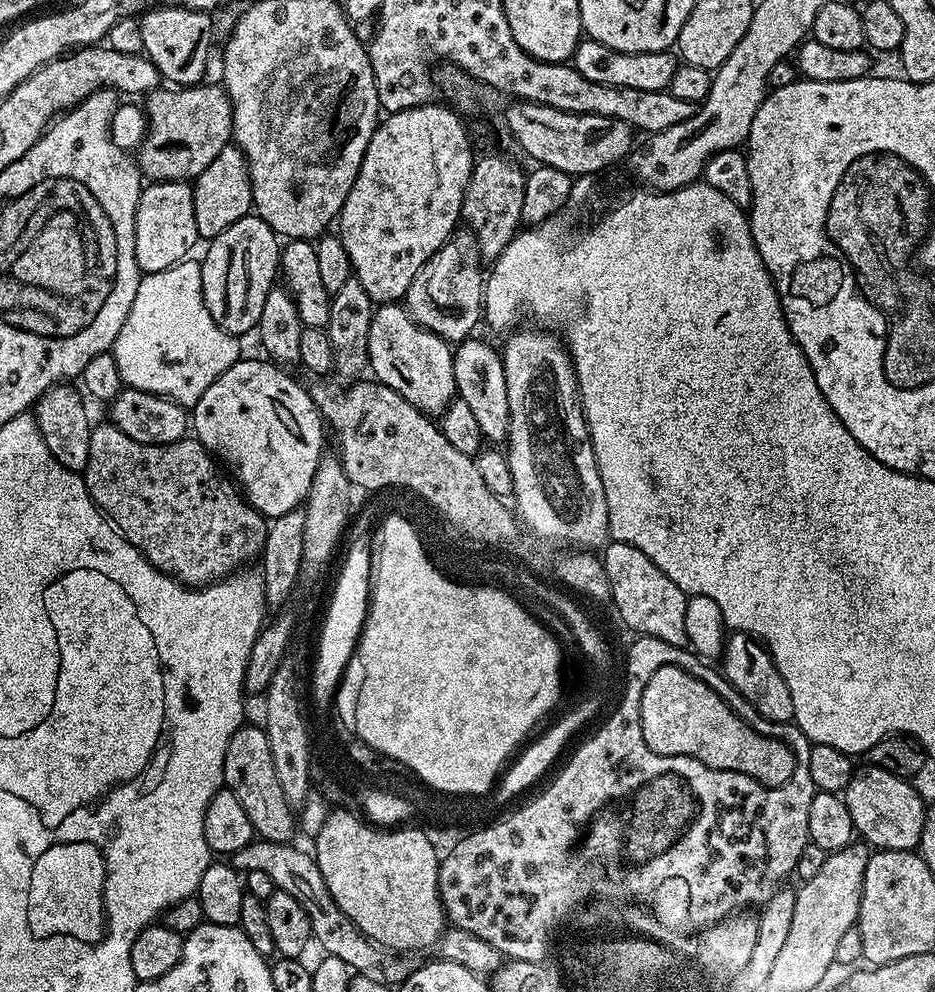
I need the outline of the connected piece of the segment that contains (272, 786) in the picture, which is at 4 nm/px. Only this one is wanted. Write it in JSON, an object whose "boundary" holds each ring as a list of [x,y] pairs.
{"boundary":[[[242,726],[230,738],[230,746],[226,746],[224,759],[224,787],[230,789],[234,798],[242,802],[242,810],[246,810],[246,818],[250,818],[253,833],[259,839],[289,843],[292,835],[297,835],[298,820],[294,812],[286,804],[286,797],[278,784],[277,771],[274,770],[273,755],[270,754],[270,742],[263,727],[248,728]]]}

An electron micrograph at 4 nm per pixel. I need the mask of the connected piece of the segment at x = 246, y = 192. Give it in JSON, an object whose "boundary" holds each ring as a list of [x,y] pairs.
{"boundary":[[[229,142],[222,154],[218,154],[218,158],[214,158],[214,162],[210,162],[210,166],[206,166],[206,170],[196,177],[192,184],[192,197],[196,234],[204,242],[212,241],[215,236],[222,234],[222,230],[230,230],[234,222],[249,215],[253,211],[252,182],[248,162],[241,148]]]}

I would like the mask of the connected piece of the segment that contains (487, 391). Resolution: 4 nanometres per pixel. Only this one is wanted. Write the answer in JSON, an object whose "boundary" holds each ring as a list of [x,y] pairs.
{"boundary":[[[469,338],[455,345],[454,382],[456,396],[466,406],[470,406],[470,414],[478,421],[481,437],[493,440],[493,445],[500,446],[507,441],[510,426],[510,404],[506,402],[506,374],[504,362],[499,351],[496,352],[484,340]]]}

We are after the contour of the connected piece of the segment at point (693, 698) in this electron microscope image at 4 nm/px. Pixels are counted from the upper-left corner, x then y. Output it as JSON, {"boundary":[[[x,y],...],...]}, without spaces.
{"boundary":[[[659,667],[650,676],[639,706],[646,746],[663,756],[686,756],[708,768],[744,773],[768,788],[785,785],[796,769],[797,755],[786,743],[754,730],[717,692],[713,685],[680,667]]]}

